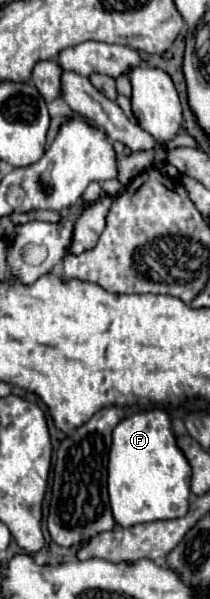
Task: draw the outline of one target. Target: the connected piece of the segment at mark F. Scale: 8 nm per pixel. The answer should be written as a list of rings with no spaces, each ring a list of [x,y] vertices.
[[[142,411],[116,425],[108,463],[108,493],[118,525],[132,527],[138,523],[186,515],[190,499],[190,475],[190,465],[176,445],[172,423],[166,411]]]

